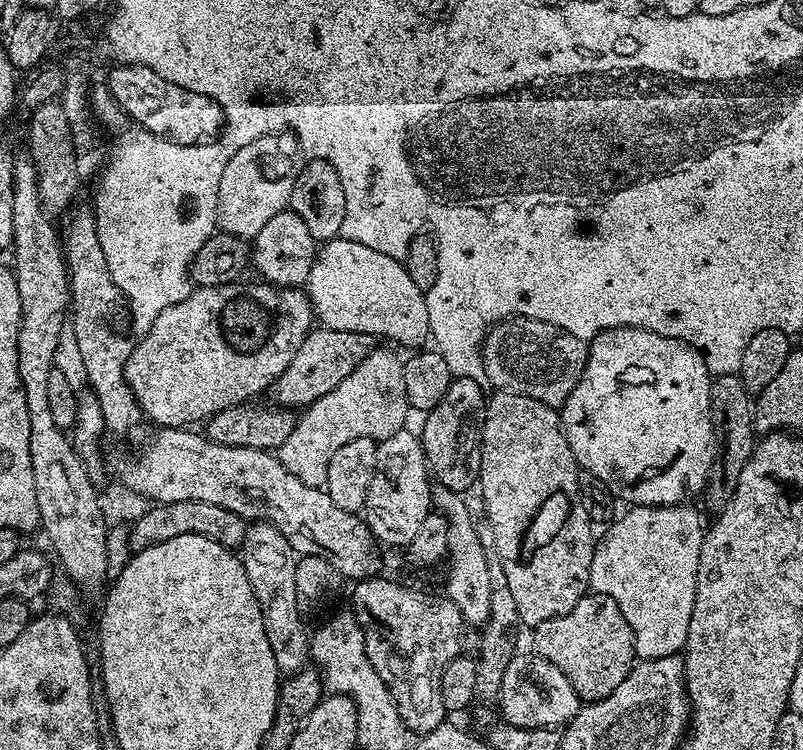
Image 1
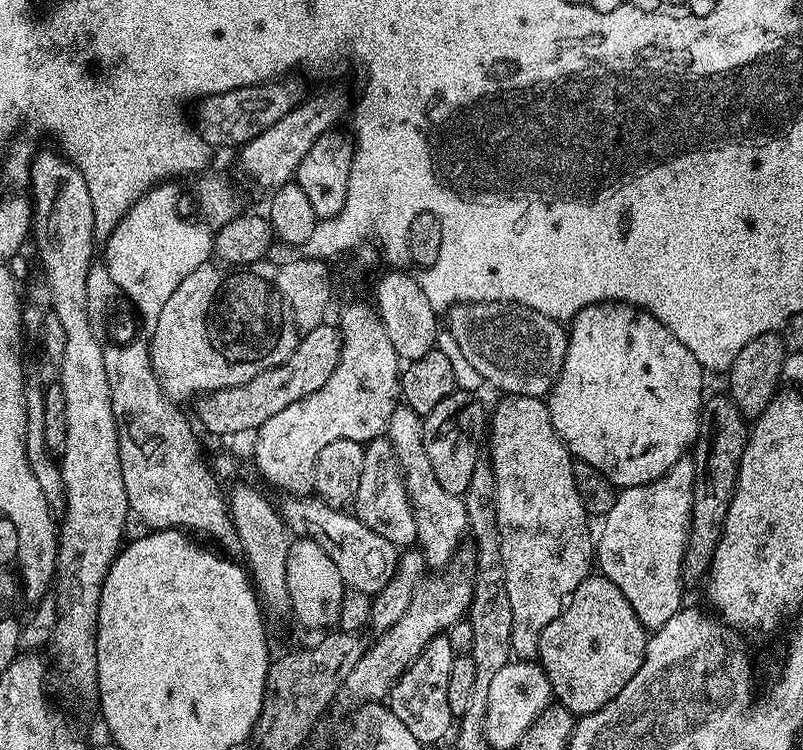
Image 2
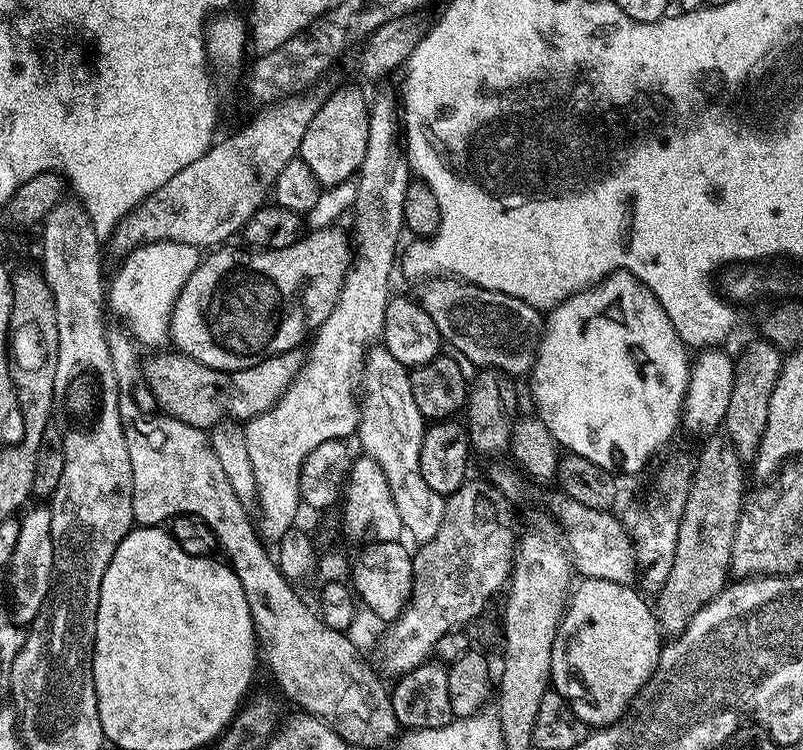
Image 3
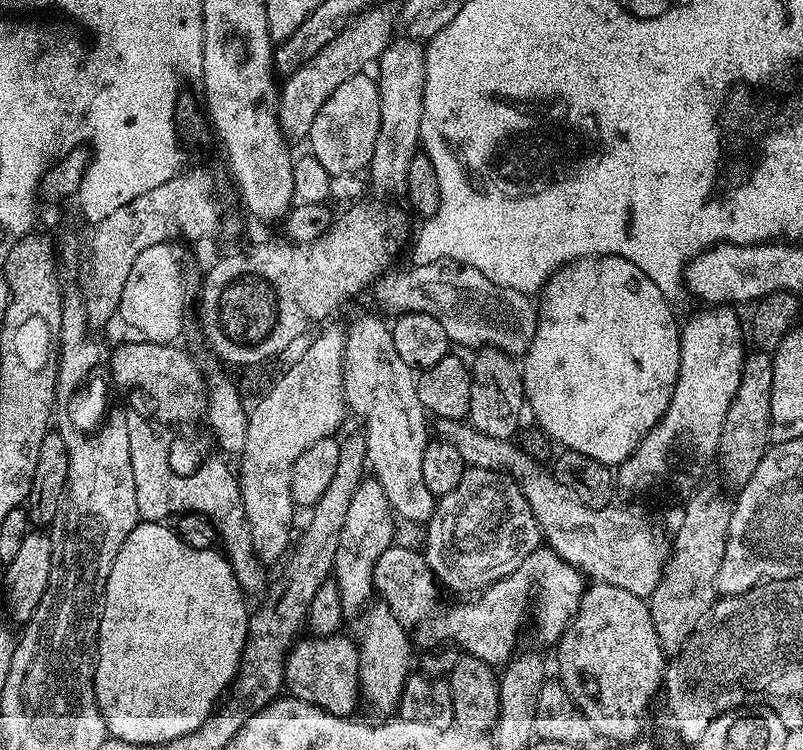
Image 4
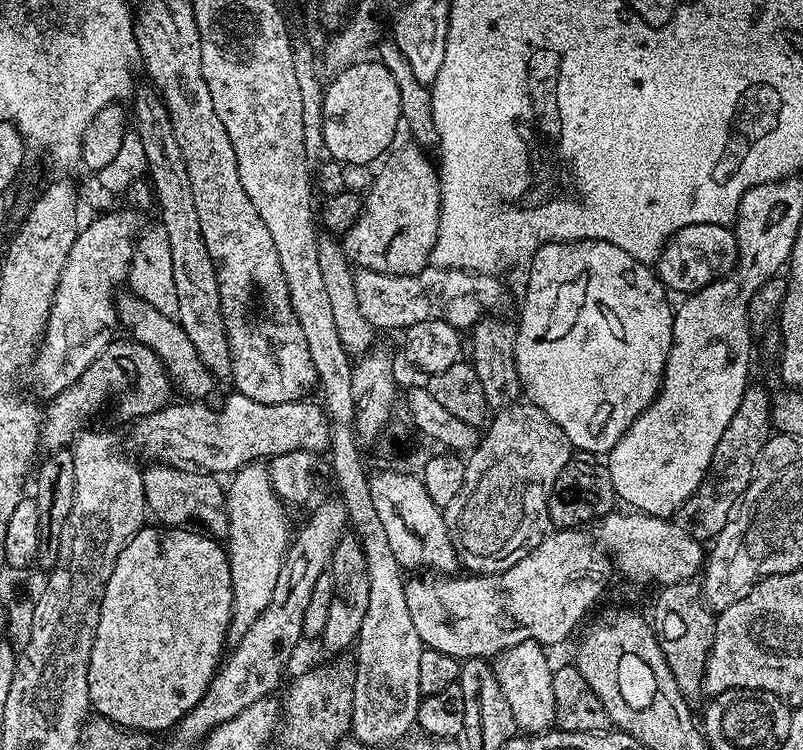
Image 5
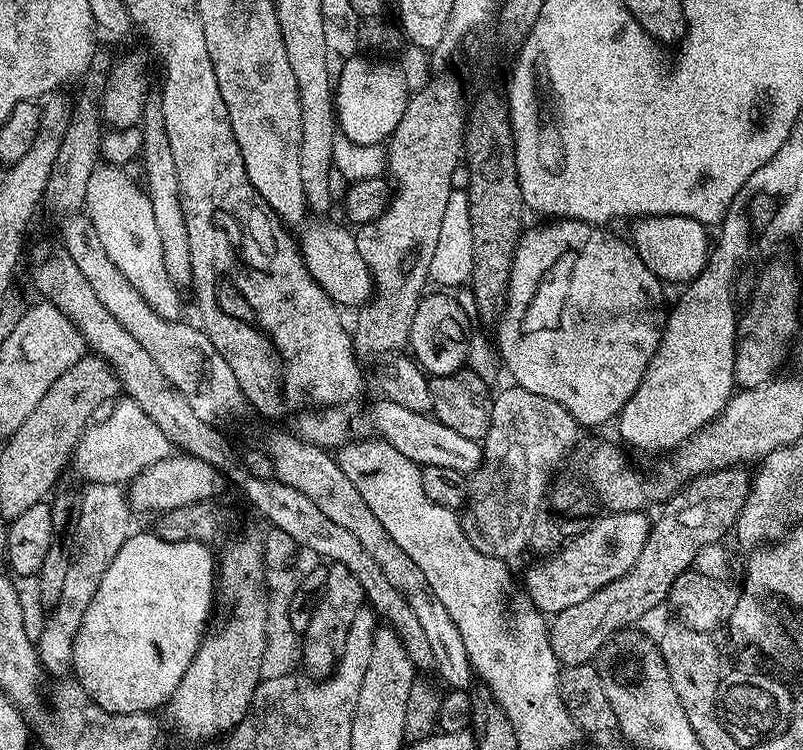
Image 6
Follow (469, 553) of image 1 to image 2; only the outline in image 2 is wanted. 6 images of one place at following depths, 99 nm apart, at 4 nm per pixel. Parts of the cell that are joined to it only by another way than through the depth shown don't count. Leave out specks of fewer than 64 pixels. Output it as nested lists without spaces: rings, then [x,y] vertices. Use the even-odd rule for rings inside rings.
[[[407,406],[392,409],[386,429],[386,439],[391,442],[396,455],[400,475],[404,477],[404,485],[412,503],[412,513],[416,523],[416,544],[422,549],[429,569],[444,570],[452,560],[460,539],[465,539],[468,530],[466,506],[463,499],[452,496],[447,490],[438,486],[438,478],[434,478],[434,470],[430,467],[430,458],[424,445],[424,426],[421,417]]]

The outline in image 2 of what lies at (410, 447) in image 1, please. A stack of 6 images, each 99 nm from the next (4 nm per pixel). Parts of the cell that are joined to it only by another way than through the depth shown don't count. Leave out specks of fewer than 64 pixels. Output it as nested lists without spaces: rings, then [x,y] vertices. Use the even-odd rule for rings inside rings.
[[[386,438],[369,440],[364,444],[362,478],[358,481],[354,514],[362,523],[370,526],[374,534],[382,534],[386,542],[397,546],[416,544],[416,523],[412,503],[404,485],[404,477],[400,475],[392,444]]]

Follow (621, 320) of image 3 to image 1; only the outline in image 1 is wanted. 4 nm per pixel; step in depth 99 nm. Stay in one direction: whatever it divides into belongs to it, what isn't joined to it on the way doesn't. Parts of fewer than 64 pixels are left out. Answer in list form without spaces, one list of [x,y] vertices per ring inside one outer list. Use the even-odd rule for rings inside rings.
[[[612,328],[608,332],[601,332],[595,340],[588,344],[588,361],[584,367],[582,378],[578,386],[566,398],[566,402],[559,409],[560,425],[564,428],[566,442],[574,454],[577,465],[587,475],[598,478],[607,484],[608,491],[613,497],[625,500],[625,505],[642,508],[661,508],[664,504],[679,504],[685,499],[687,492],[703,493],[708,475],[712,469],[714,455],[714,433],[712,419],[710,418],[710,386],[713,377],[708,371],[704,357],[696,349],[684,344],[681,340],[666,338],[654,334],[645,328]]]

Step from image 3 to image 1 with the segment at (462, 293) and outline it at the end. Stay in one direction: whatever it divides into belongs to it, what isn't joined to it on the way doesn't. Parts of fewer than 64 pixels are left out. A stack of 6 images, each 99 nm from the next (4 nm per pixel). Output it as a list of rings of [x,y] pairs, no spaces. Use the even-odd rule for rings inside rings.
[[[509,318],[493,327],[482,341],[484,365],[488,375],[489,385],[496,392],[513,392],[526,398],[534,398],[551,408],[559,409],[570,398],[574,386],[584,373],[588,361],[588,344],[578,339],[574,334],[554,326],[550,322],[529,320],[527,318]]]

